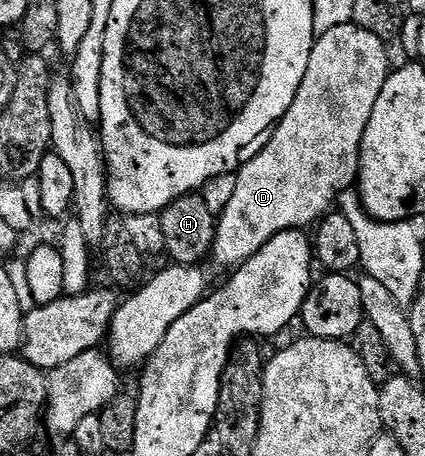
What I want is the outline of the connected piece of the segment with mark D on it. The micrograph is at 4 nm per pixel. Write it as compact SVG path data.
M344 23L335 29L331 29L327 33L317 35L313 52L311 53L311 61L307 61L307 73L303 73L303 85L299 85L299 93L295 93L295 101L291 101L291 109L287 109L287 113L280 119L273 128L265 147L253 159L248 160L236 172L238 177L238 185L235 186L235 193L232 194L231 201L228 202L224 212L217 219L217 236L213 242L211 252L212 262L217 262L221 267L229 267L228 269L236 269L241 264L247 262L255 253L259 253L259 249L263 249L263 245L267 245L267 241L271 241L271 237L275 237L284 231L295 231L298 229L308 228L310 225L316 224L330 210L329 207L338 202L342 198L343 193L350 186L351 188L357 181L357 169L361 160L361 142L363 141L363 133L367 129L367 121L371 121L371 109L375 109L375 101L379 101L379 93L383 93L383 85L387 81L391 64L389 64L389 51L386 40L375 37L375 33L367 33L367 29L359 29L351 23Z

